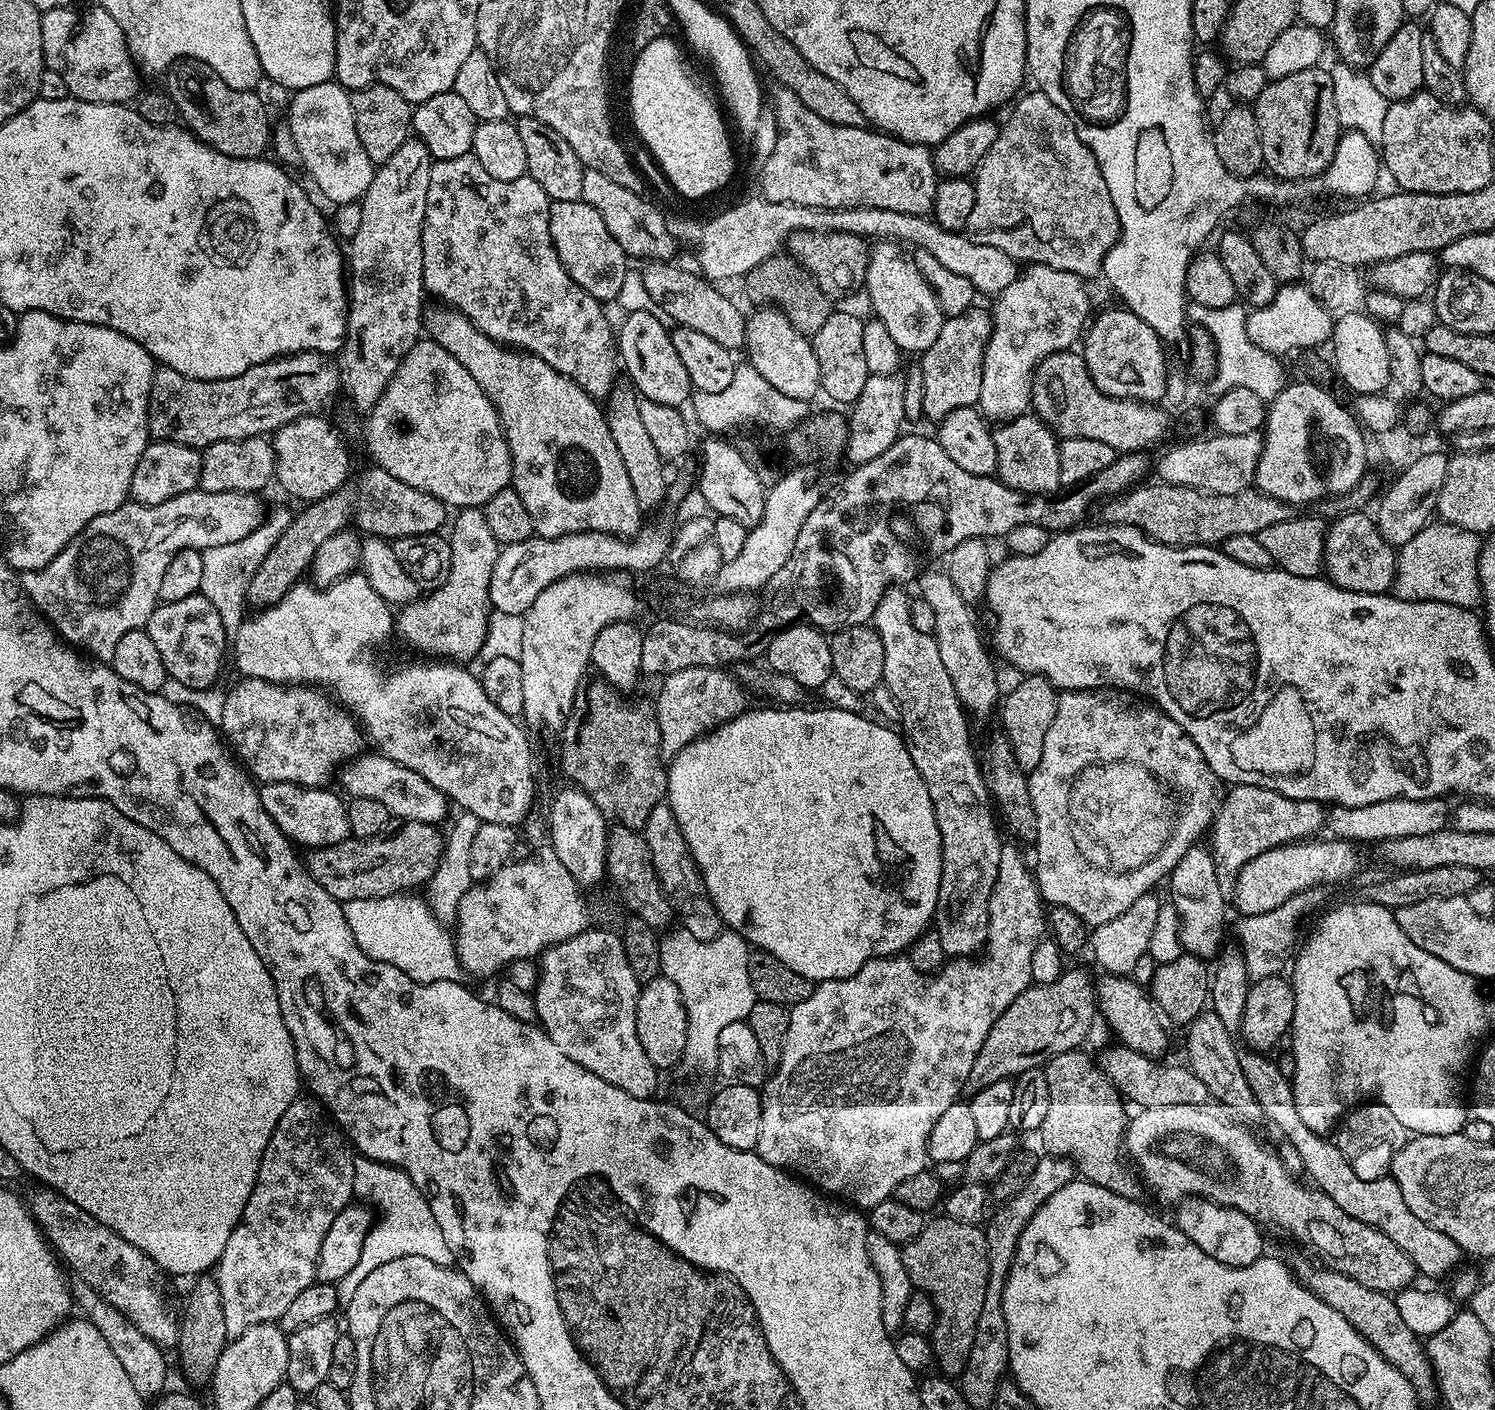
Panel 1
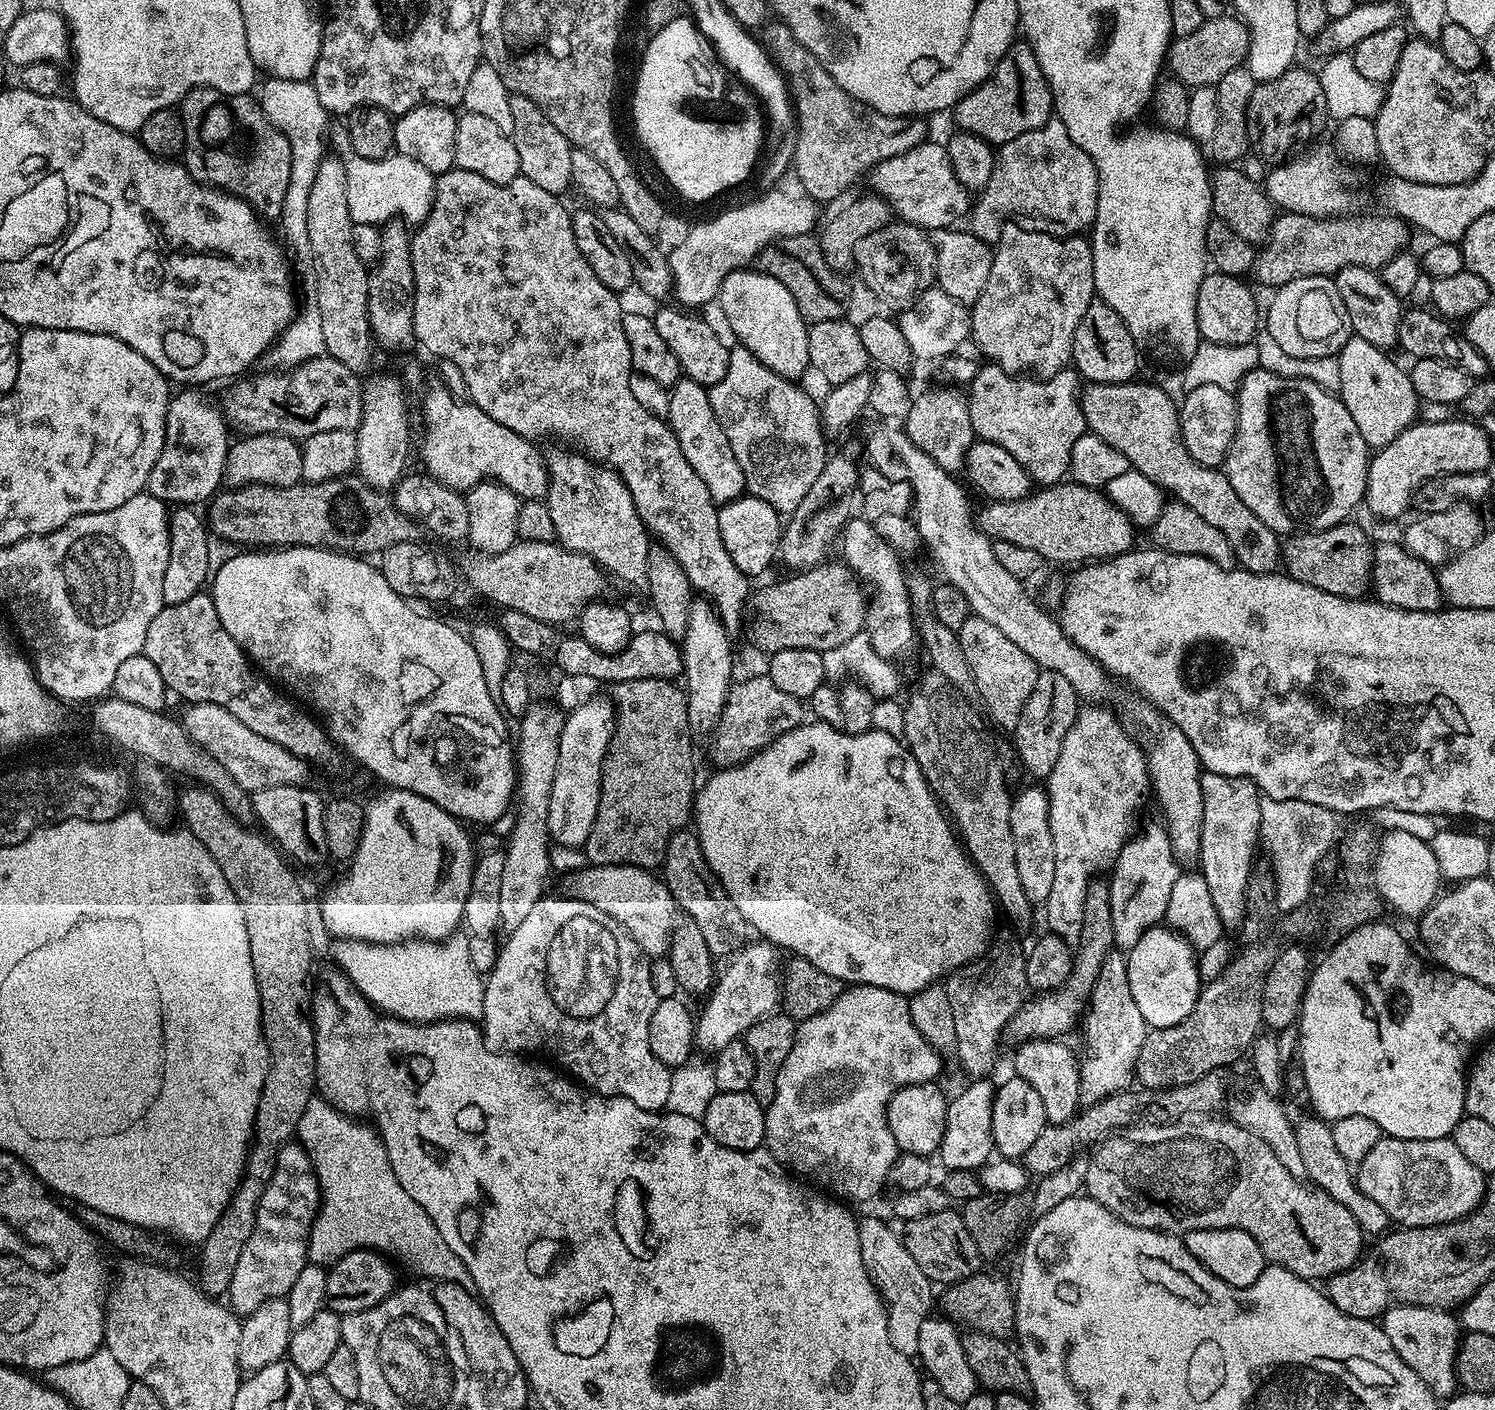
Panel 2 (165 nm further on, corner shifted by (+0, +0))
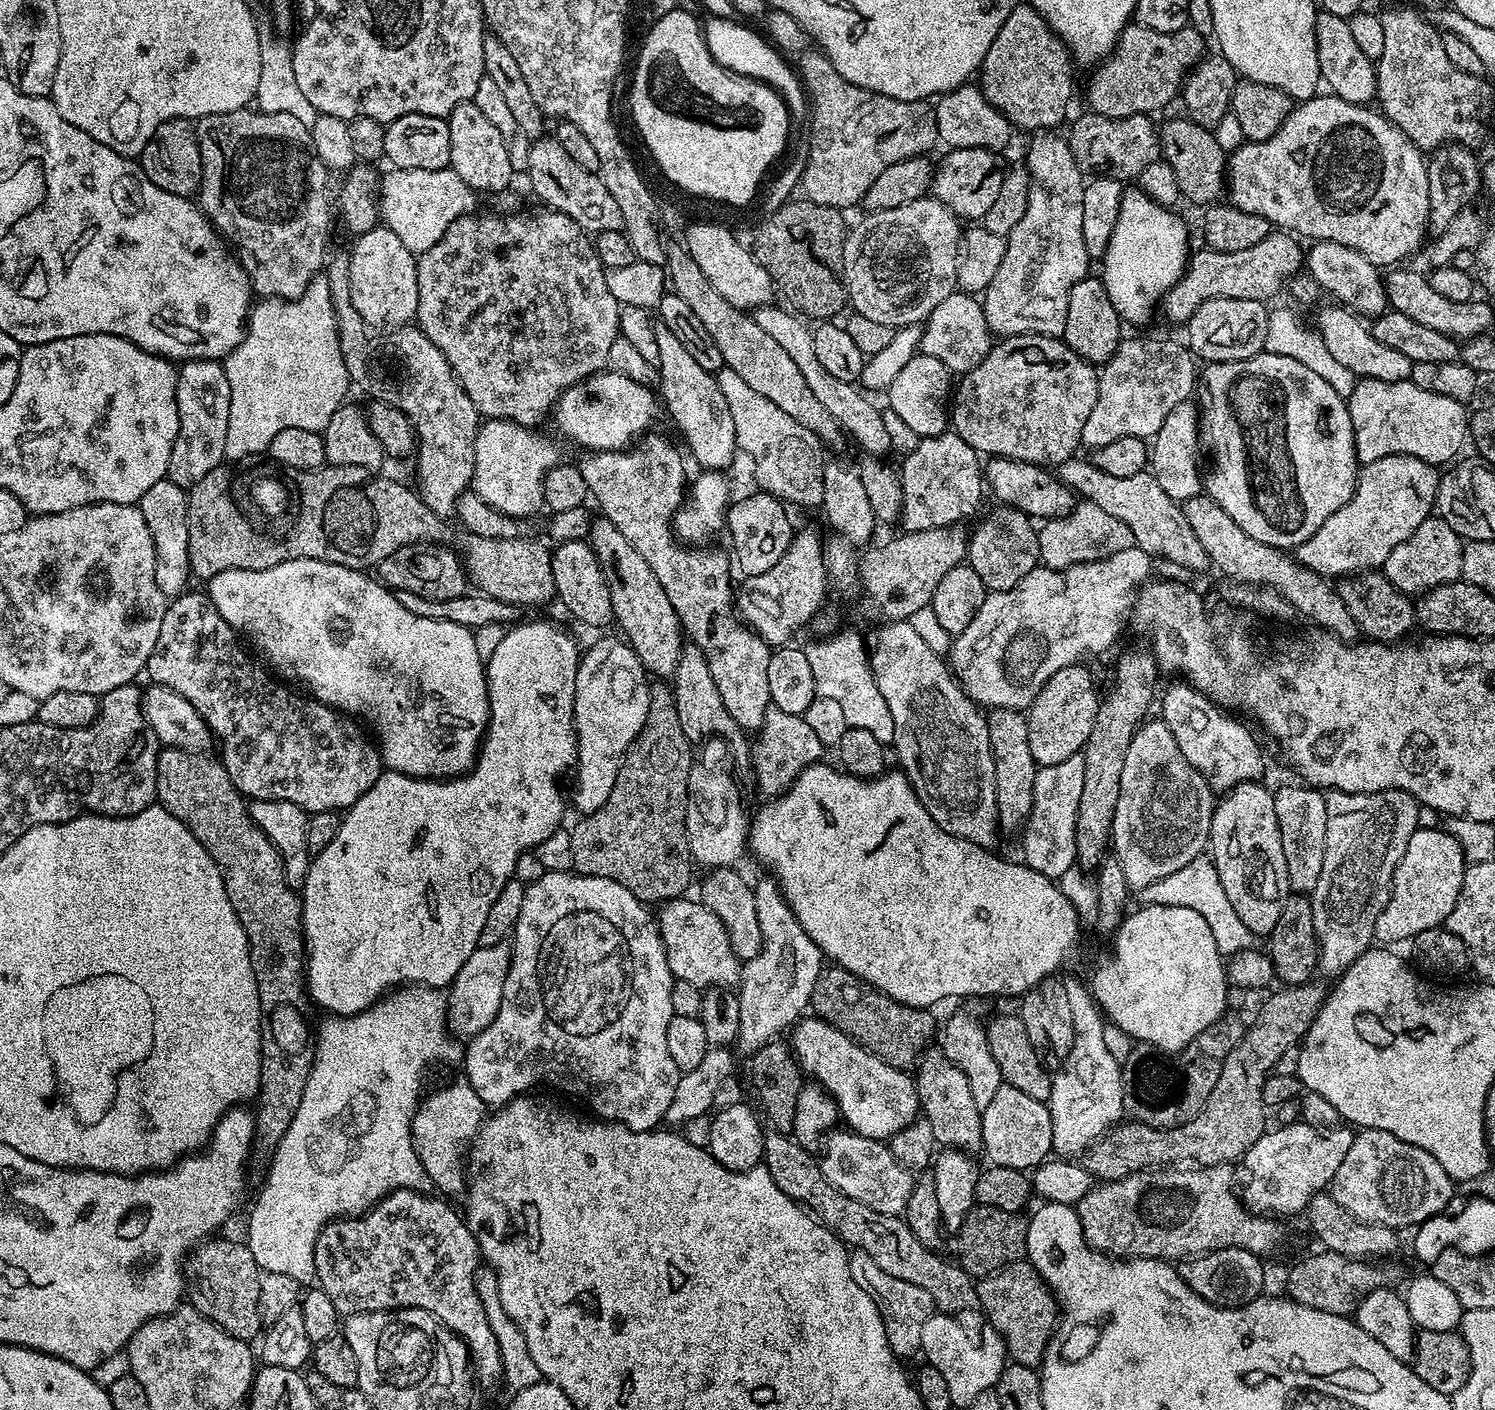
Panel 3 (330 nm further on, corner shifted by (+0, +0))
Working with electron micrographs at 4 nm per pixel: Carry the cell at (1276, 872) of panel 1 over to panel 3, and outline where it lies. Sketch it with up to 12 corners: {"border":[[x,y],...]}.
{"border":[[1417,827],[1392,879],[1387,943],[1441,927],[1458,902],[1463,850]]}

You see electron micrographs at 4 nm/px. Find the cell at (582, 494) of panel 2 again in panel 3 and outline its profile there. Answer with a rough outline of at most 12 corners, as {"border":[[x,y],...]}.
{"border":[[600,518],[590,543],[613,617],[653,677],[686,637],[642,554]]}

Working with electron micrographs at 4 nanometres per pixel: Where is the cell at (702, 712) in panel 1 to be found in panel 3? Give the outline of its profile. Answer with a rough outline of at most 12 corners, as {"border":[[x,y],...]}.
{"border":[[769,708],[751,749],[768,798],[783,796],[811,764],[818,742],[803,716]]}

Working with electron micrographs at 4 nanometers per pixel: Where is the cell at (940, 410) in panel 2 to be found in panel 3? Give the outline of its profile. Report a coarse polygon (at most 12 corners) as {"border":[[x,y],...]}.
{"border":[[947,430],[899,465],[904,532],[951,528],[986,496],[982,460]]}

